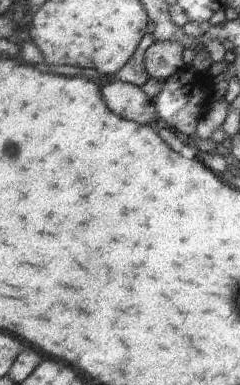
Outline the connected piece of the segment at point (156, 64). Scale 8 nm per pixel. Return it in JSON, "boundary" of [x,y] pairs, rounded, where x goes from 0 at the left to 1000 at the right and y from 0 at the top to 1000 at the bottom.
{"boundary":[[[646,109],[604,140],[604,174],[629,200],[667,208],[717,203],[742,182],[767,182],[783,166],[758,151],[767,119],[750,109]]]}

